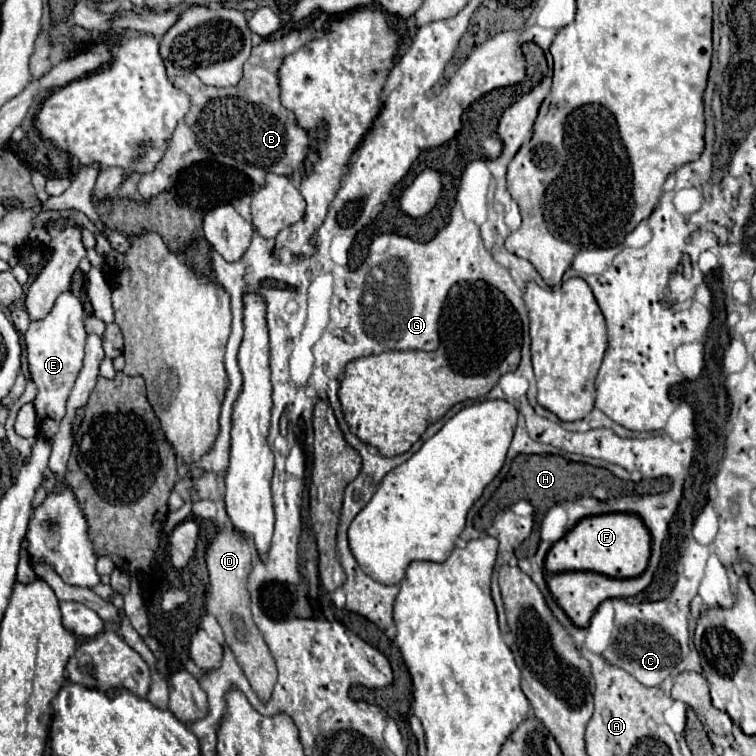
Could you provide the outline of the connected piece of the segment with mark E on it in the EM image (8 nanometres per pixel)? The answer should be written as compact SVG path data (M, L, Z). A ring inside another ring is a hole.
M70 291L62 293L56 299L52 311L44 319L30 323L28 331L24 333L24 341L28 351L30 379L38 389L34 399L34 409L38 417L38 435L46 441L52 441L60 421L66 415L66 401L72 391L72 385L82 369L84 341L86 341L82 303Z

